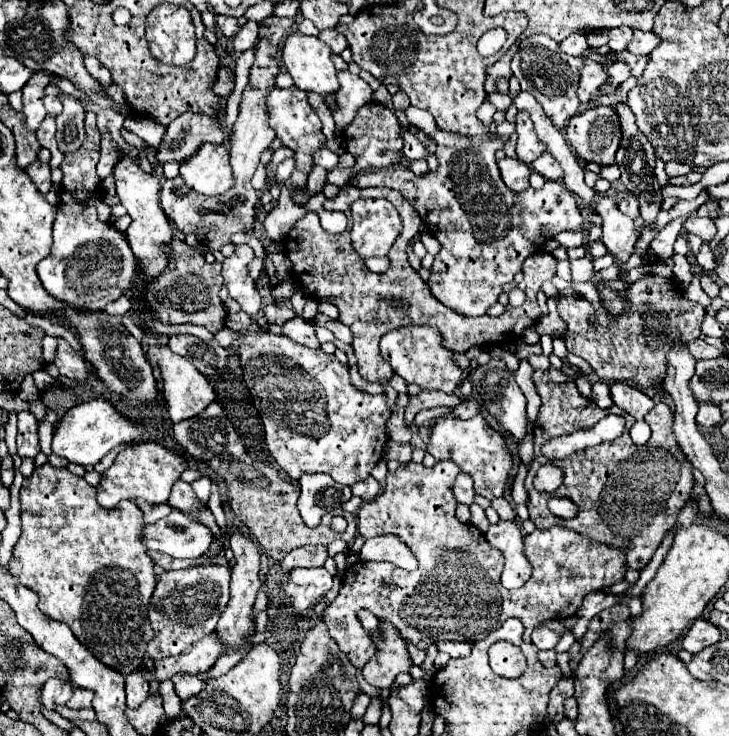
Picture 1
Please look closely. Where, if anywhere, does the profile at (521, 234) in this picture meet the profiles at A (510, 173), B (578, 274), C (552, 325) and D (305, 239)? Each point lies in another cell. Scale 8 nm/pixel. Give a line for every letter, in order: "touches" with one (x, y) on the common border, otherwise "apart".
A: touches (505, 183)
B: apart
C: apart
D: touches (449, 307)

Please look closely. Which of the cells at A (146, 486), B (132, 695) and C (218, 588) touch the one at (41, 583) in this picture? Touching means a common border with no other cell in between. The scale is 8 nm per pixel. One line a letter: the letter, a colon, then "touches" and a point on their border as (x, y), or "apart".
A: touches (111, 507)
B: touches (132, 671)
C: touches (149, 619)

